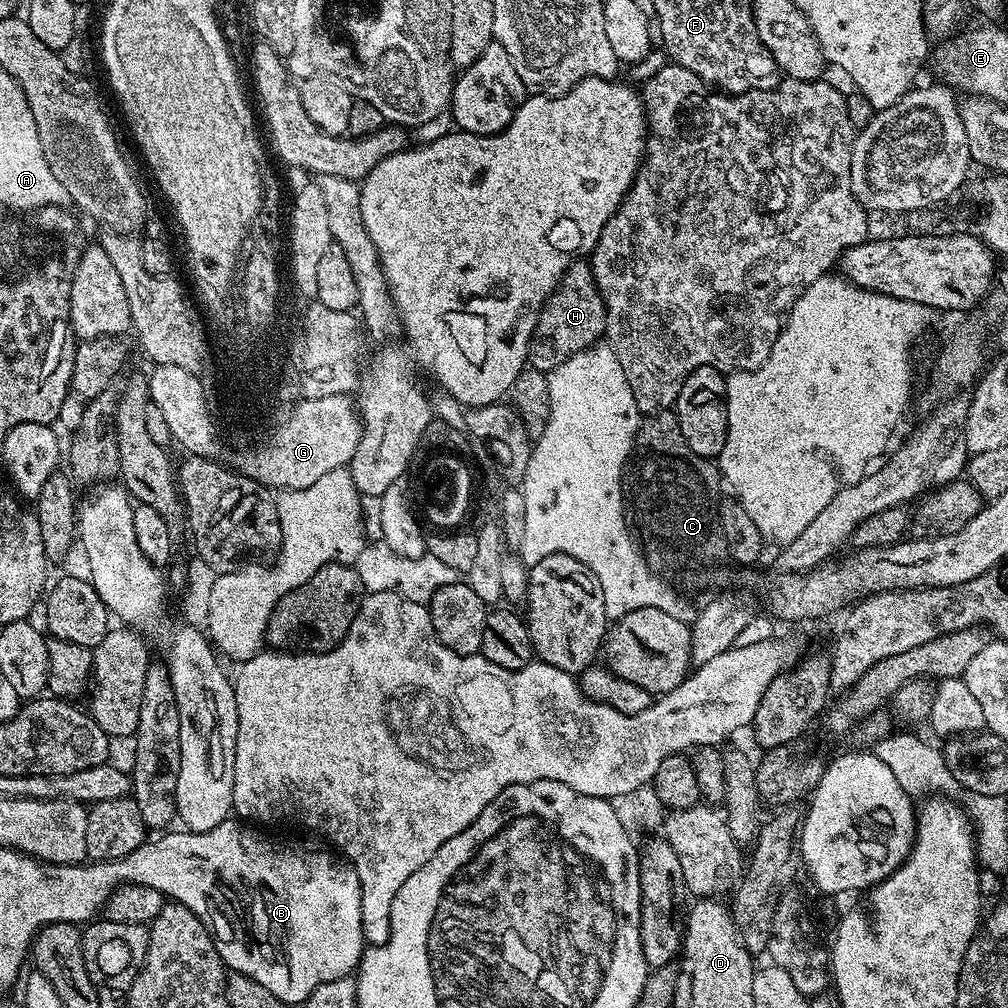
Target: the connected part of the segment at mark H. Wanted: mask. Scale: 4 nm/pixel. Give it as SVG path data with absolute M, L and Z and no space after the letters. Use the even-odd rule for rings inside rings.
M584 258L578 259L566 270L556 291L548 297L540 311L528 347L527 367L545 374L553 372L558 366L562 366L562 362L566 362L566 358L574 358L574 354L601 343L607 331L606 306L594 282L591 263Z

